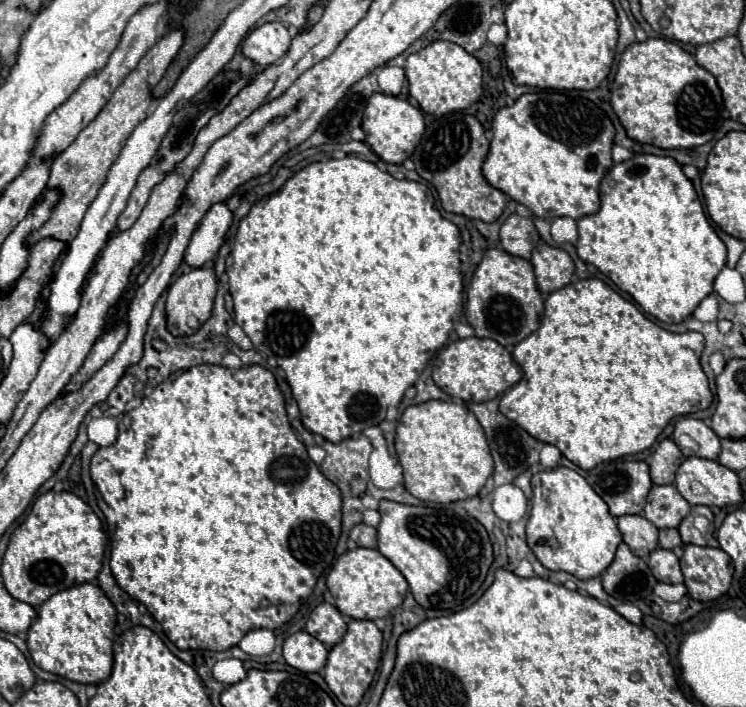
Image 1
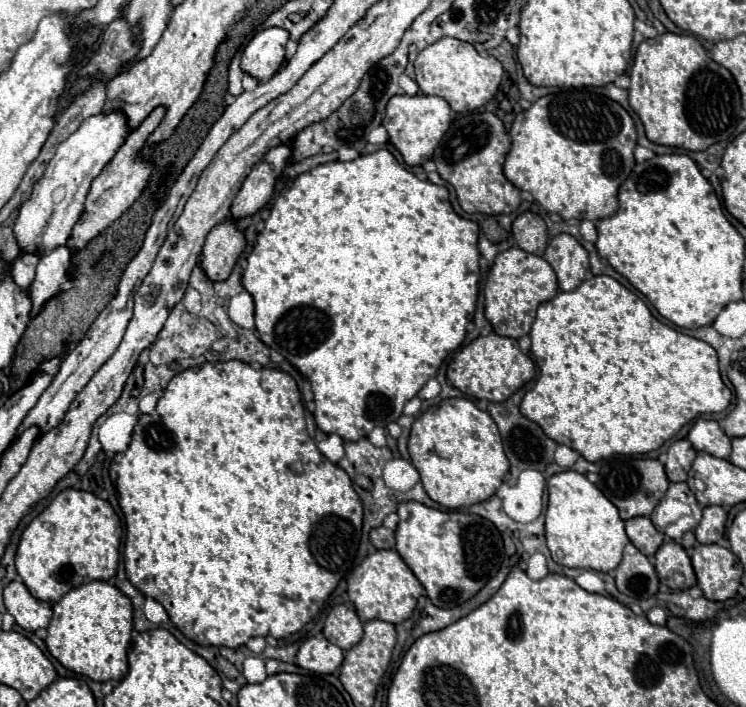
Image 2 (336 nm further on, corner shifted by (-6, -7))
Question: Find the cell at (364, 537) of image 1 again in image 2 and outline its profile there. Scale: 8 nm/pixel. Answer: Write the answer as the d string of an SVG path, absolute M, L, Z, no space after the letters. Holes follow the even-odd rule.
M384 526L380 528L374 528L370 532L370 542L380 550L380 548L386 548L386 550L392 550L394 548L394 530L388 530Z

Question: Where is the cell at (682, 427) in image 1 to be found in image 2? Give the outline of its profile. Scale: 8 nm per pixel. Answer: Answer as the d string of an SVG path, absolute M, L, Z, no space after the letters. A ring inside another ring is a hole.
M698 418L690 428L690 442L698 452L712 454L716 458L730 456L730 438L720 430L718 422Z

